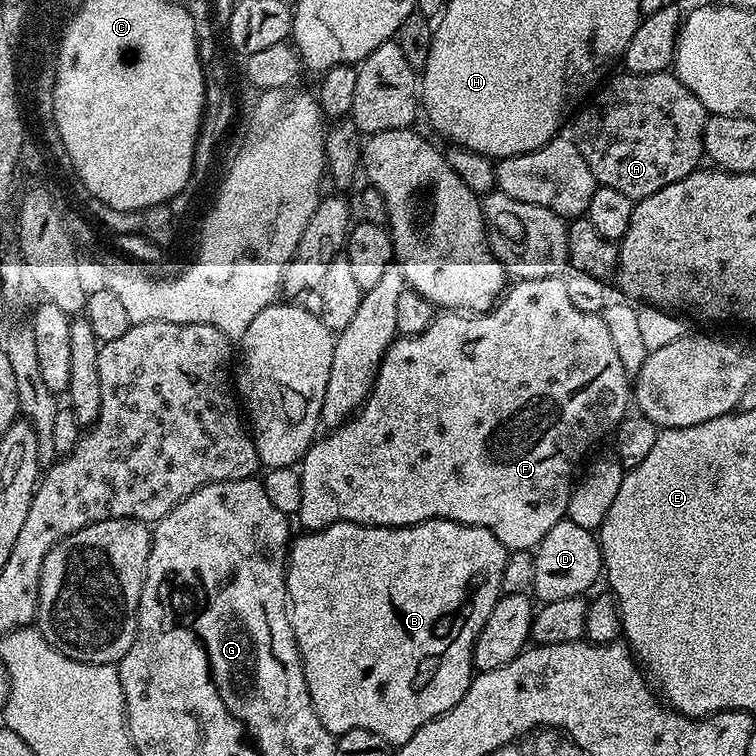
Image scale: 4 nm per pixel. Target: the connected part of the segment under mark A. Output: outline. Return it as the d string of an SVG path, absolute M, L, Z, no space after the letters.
M625 71L623 75L614 77L608 85L605 83L579 109L581 112L576 116L576 125L570 131L570 136L576 141L582 158L586 158L586 166L590 166L597 185L619 190L635 202L650 194L658 194L662 186L670 186L701 167L700 160L705 159L704 123L710 113L671 71L654 74Z

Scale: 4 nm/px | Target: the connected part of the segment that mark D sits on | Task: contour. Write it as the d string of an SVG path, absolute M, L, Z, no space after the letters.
M567 518L560 520L546 538L534 549L534 582L531 591L540 602L558 602L558 598L584 596L602 576L600 541L597 533L590 528L574 526Z

